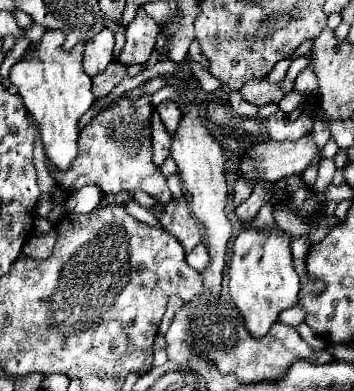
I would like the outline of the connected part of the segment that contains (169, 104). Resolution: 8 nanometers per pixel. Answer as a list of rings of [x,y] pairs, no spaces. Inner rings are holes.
[[[165,100],[165,102],[161,102],[161,104],[157,106],[157,112],[159,112],[159,116],[161,116],[167,132],[173,134],[175,128],[177,128],[177,122],[179,122],[179,118],[181,118],[179,106],[177,106],[173,100]]]

